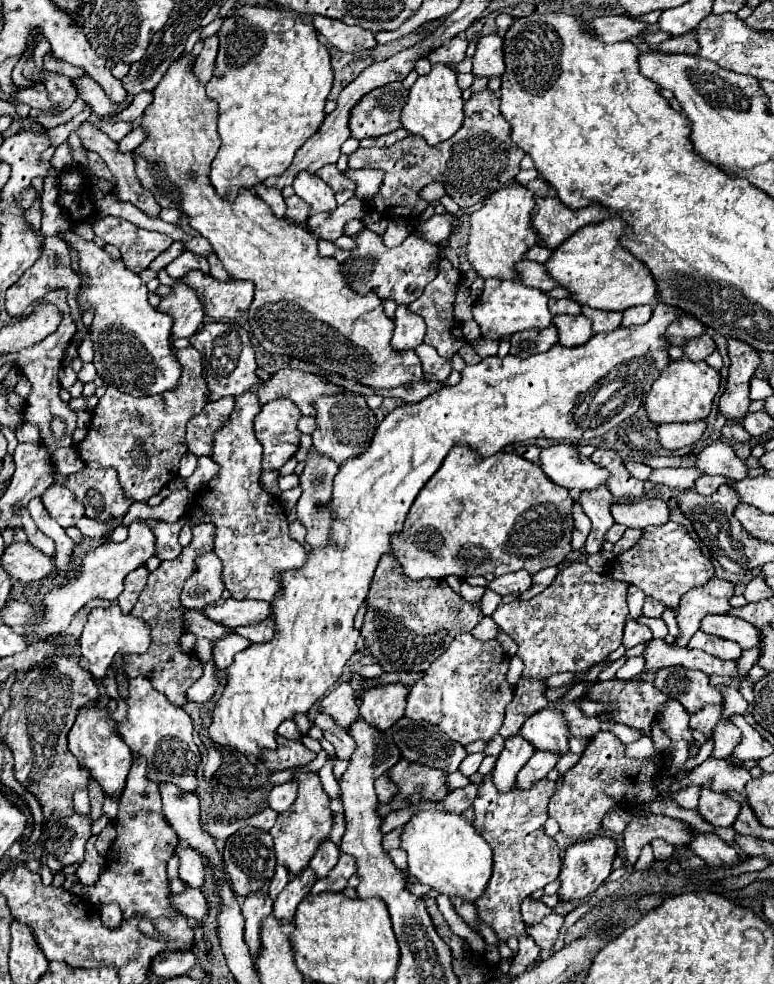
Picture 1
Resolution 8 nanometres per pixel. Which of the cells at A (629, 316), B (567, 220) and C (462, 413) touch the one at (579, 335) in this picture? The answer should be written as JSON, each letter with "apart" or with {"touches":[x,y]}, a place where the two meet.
{"A":"apart","B":"apart","C":{"touches":[575,346]}}

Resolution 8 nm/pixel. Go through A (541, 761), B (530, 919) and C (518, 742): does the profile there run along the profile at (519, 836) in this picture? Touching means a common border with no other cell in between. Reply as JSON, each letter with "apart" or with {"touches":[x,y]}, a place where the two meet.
{"A":{"touches":[530,787]},"B":{"touches":[520,912]},"C":{"touches":[497,788]}}

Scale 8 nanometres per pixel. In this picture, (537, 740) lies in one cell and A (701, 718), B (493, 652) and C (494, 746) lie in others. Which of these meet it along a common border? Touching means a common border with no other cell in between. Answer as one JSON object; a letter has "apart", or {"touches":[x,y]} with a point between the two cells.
{"A":"apart","B":"apart","C":"apart"}

